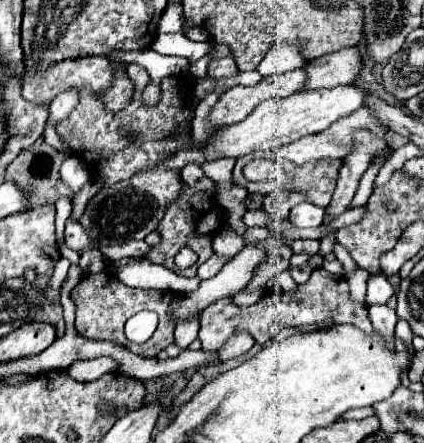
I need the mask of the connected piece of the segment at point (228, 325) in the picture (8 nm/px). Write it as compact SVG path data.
M324 268L312 270L312 276L308 278L308 282L298 284L298 288L294 292L278 292L276 300L274 300L274 292L270 292L262 300L264 300L264 306L260 306L260 302L256 302L252 306L236 306L232 302L232 298L222 298L222 300L210 304L210 308L206 308L200 314L198 338L202 342L202 350L216 352L238 330L250 332L258 344L266 346L282 328L322 324L324 318L328 318L328 316L332 316L334 322L338 324L338 316L342 316L342 314L348 314L350 318L360 320L360 330L364 330L366 334L374 332L372 322L368 320L368 310L350 300L348 282L344 278L334 278Z

